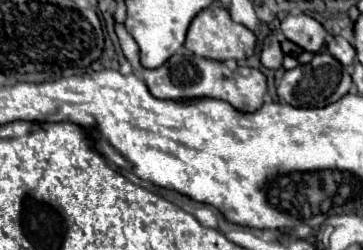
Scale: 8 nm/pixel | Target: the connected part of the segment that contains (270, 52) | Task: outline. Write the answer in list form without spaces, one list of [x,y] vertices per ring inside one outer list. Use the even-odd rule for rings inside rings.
[[[266,36],[264,40],[264,46],[262,46],[262,54],[260,54],[260,60],[266,68],[270,70],[278,70],[282,66],[282,50],[280,50],[280,40],[276,36]]]

